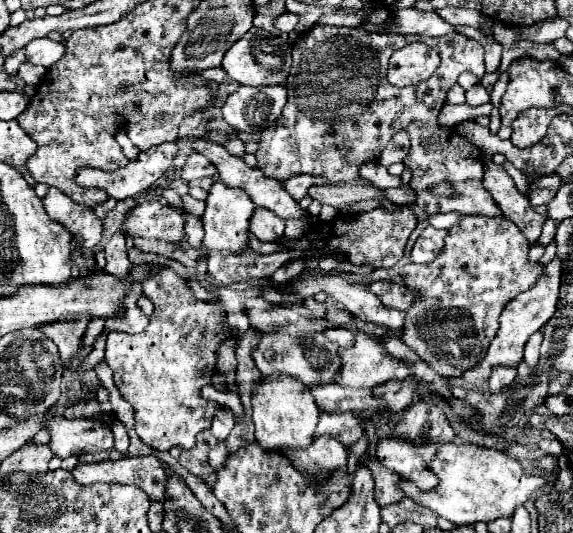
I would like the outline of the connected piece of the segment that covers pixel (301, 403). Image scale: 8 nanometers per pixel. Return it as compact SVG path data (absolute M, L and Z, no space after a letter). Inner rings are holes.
M267 374L261 376L253 390L253 422L255 438L267 450L301 450L313 442L315 426L319 420L319 408L307 386L289 374Z

